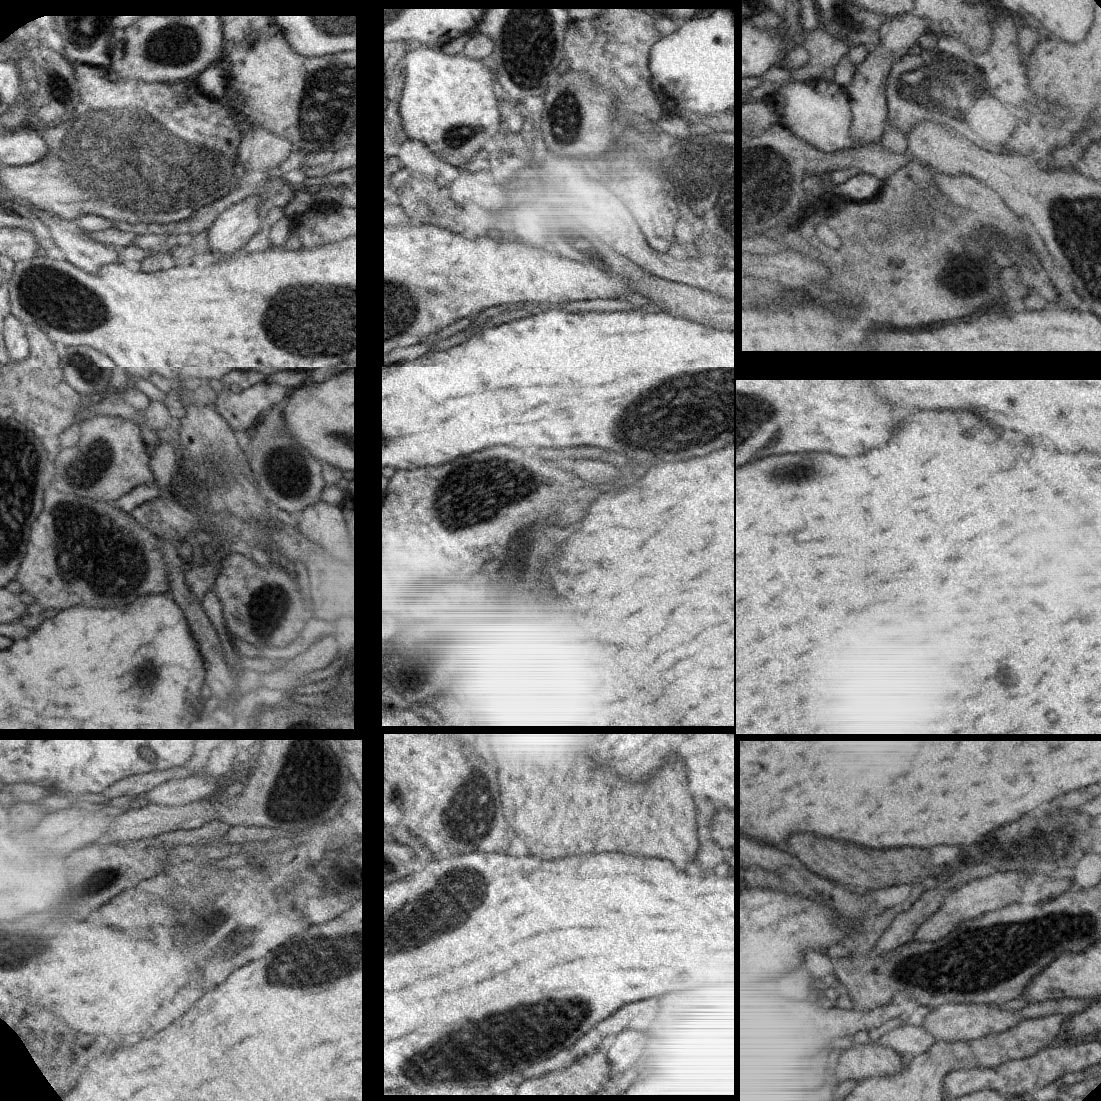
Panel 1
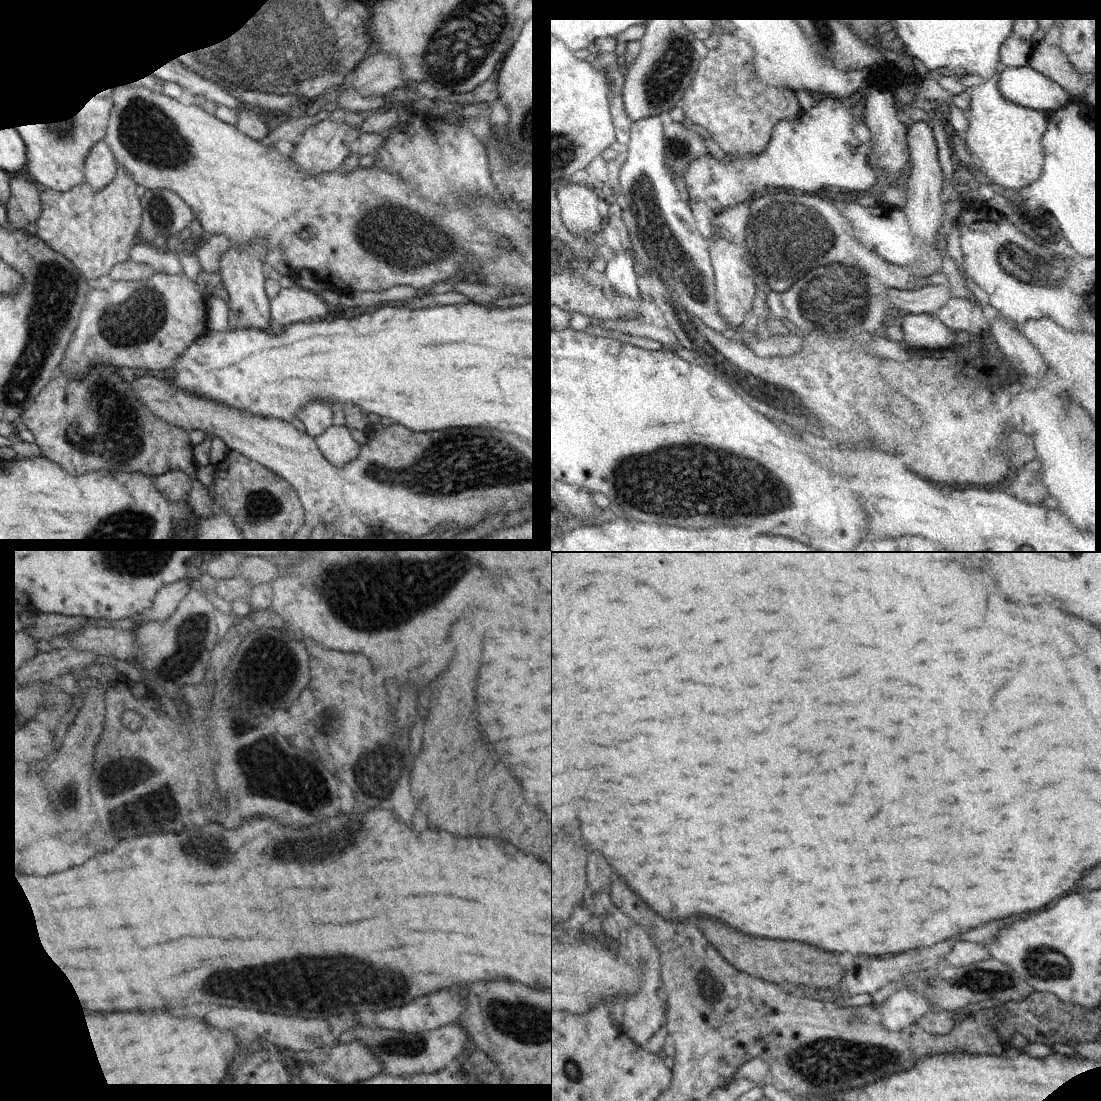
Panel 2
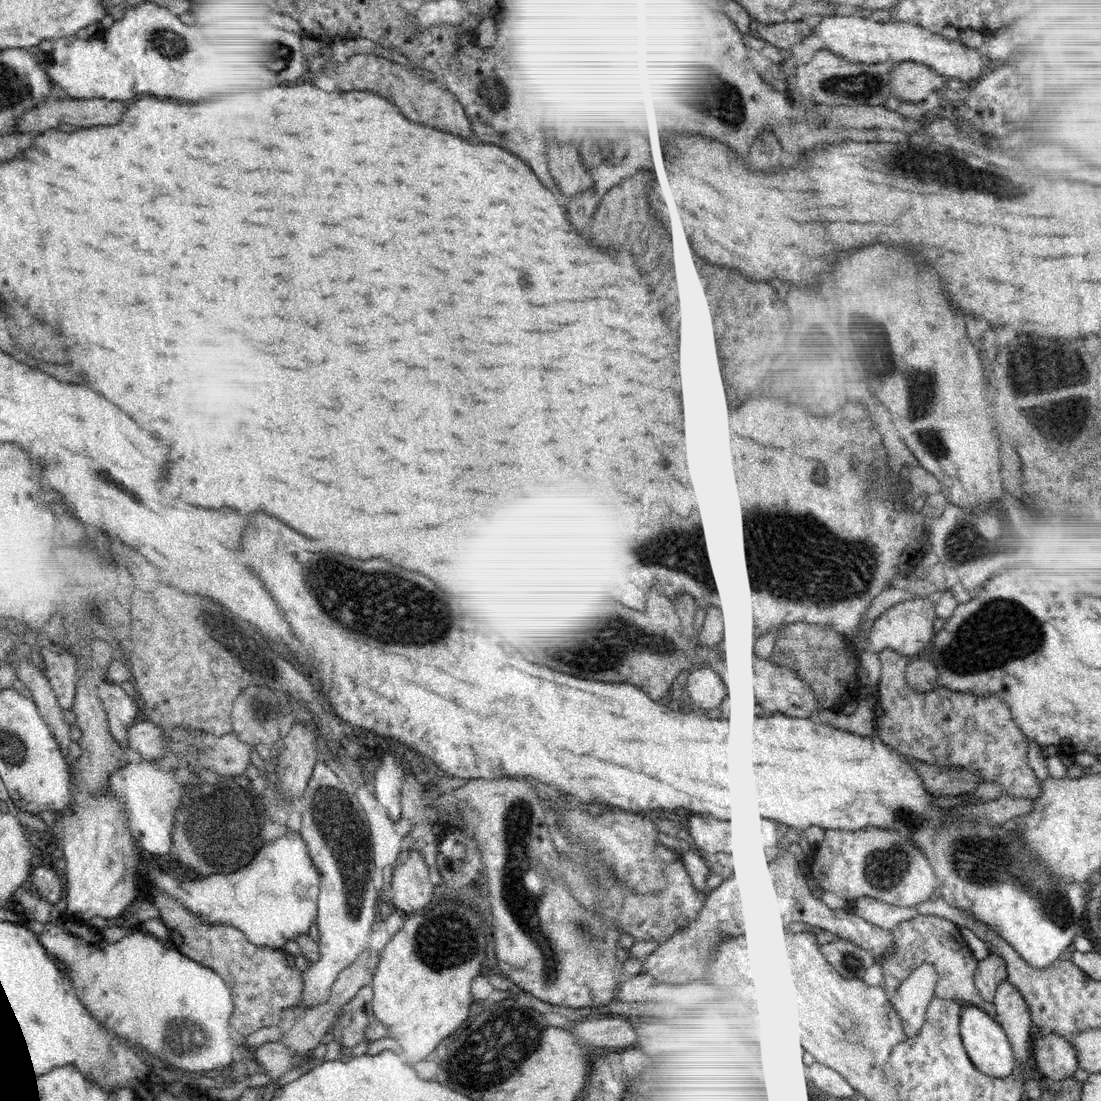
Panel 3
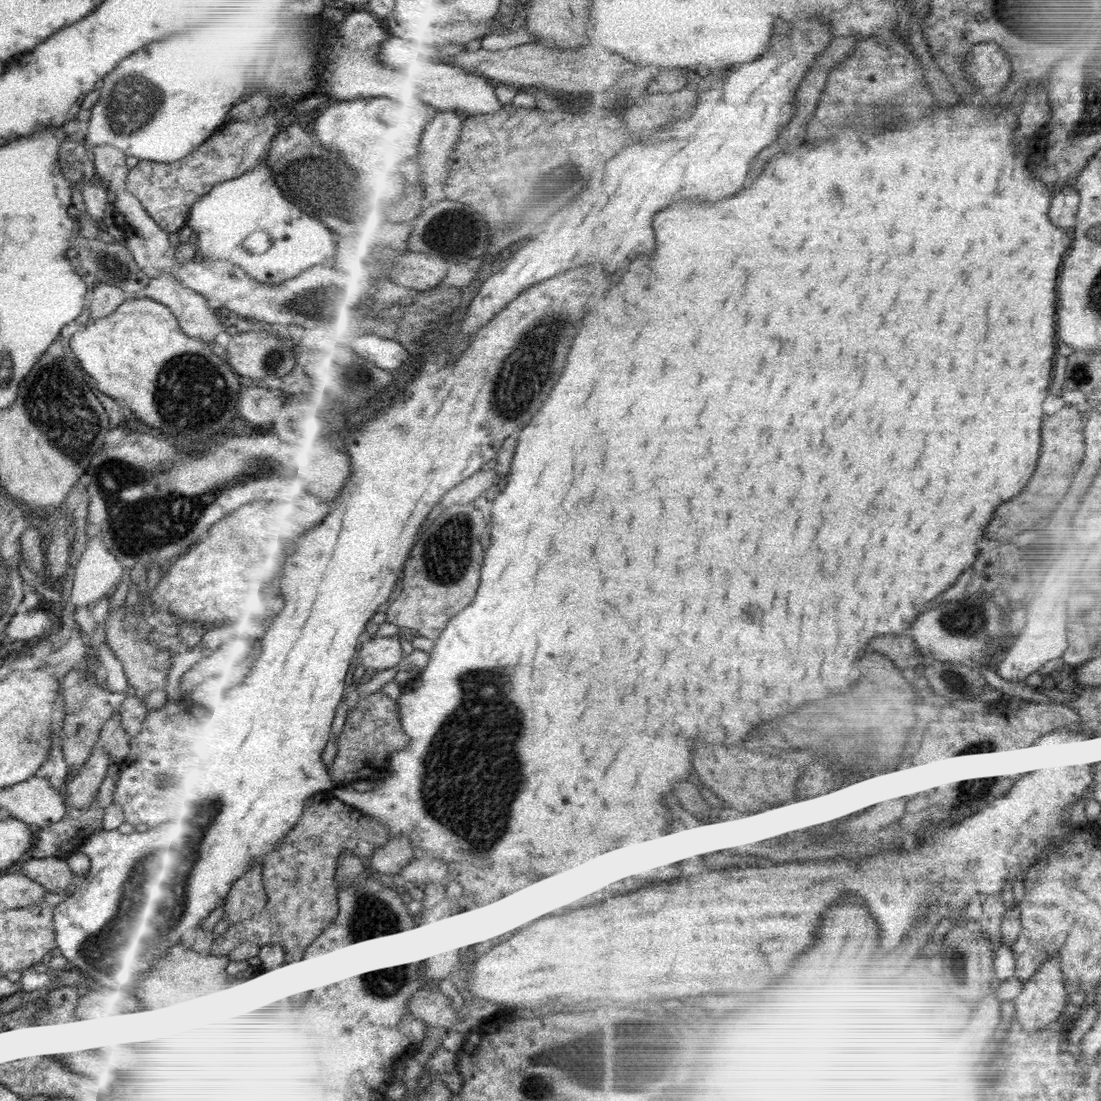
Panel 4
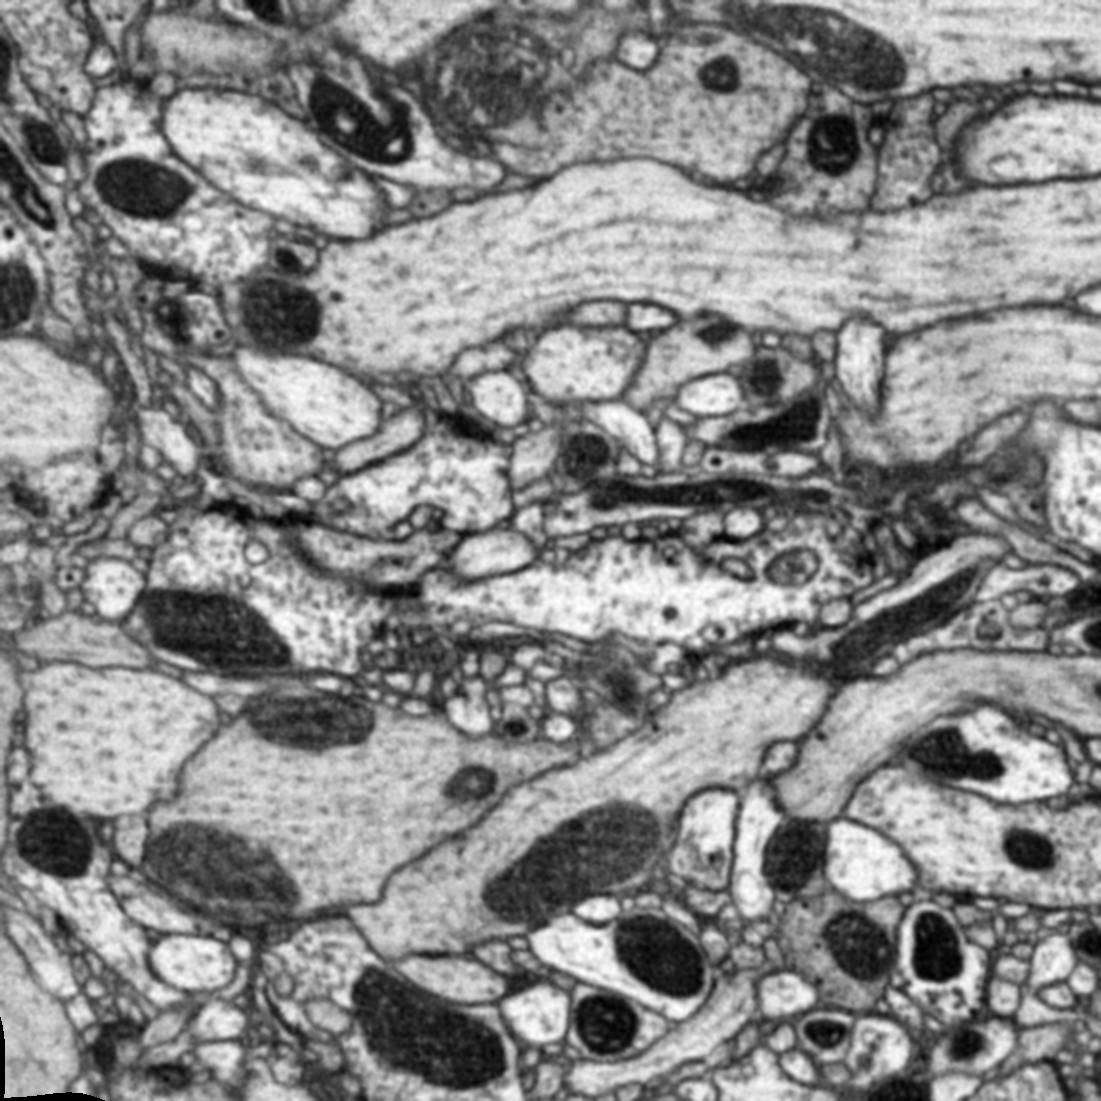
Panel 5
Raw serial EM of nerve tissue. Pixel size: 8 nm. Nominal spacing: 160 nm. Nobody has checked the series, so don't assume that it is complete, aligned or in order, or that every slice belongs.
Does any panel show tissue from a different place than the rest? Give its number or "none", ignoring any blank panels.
5

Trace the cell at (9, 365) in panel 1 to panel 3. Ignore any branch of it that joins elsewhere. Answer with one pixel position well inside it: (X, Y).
(927, 939)

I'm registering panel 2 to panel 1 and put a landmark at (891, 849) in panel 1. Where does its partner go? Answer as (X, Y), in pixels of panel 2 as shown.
(779, 935)

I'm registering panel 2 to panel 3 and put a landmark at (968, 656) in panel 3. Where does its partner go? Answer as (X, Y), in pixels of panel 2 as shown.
(121, 526)

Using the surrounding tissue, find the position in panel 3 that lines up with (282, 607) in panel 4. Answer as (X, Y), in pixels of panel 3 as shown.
(673, 794)

